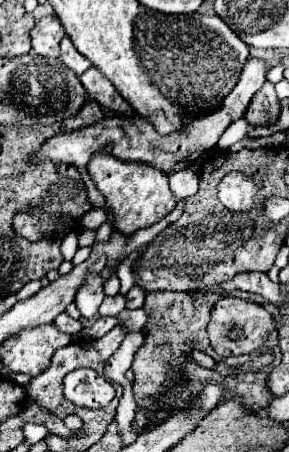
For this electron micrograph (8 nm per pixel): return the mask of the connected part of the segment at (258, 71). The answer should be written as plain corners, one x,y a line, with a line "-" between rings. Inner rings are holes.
248,60
244,70
242,70
242,76
238,80
238,84
234,86
234,90
222,100
222,106
218,106
218,110
212,110
210,114
200,114
198,118
186,118
186,122
182,122
180,130
176,130
174,134
166,134
166,136
160,136
154,126
142,118
142,116
106,116
102,118
100,122
88,126
88,128
82,128
82,130
76,130
76,132
64,132
64,134
58,134
58,136
52,136
48,138
44,144
42,144
42,154
34,154
32,160
38,164
38,162
44,162
44,160
50,160
54,164
70,164
70,166
76,166
78,172
82,174
82,180
86,182
88,186
88,172
86,172
86,164
90,160
90,156
104,148
106,144
112,144
114,142
114,156
122,158
122,160
140,160
140,162
146,162
166,174
172,174
172,172
178,172
178,170
184,170
184,162
194,162
204,150
216,146
220,134
228,128
230,122
238,120
240,116
244,116
252,96
260,90
260,86
266,82
266,72
268,68
260,62
260,60

